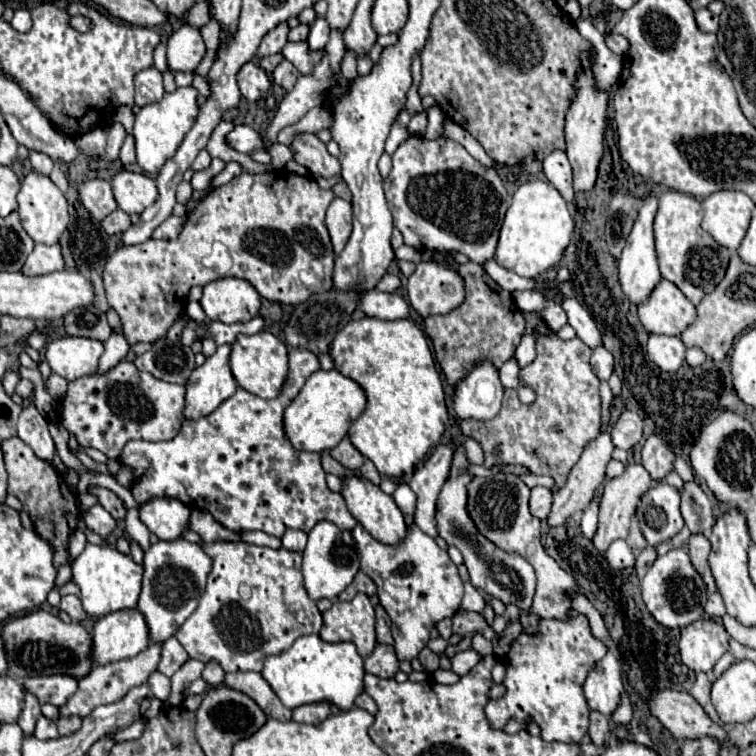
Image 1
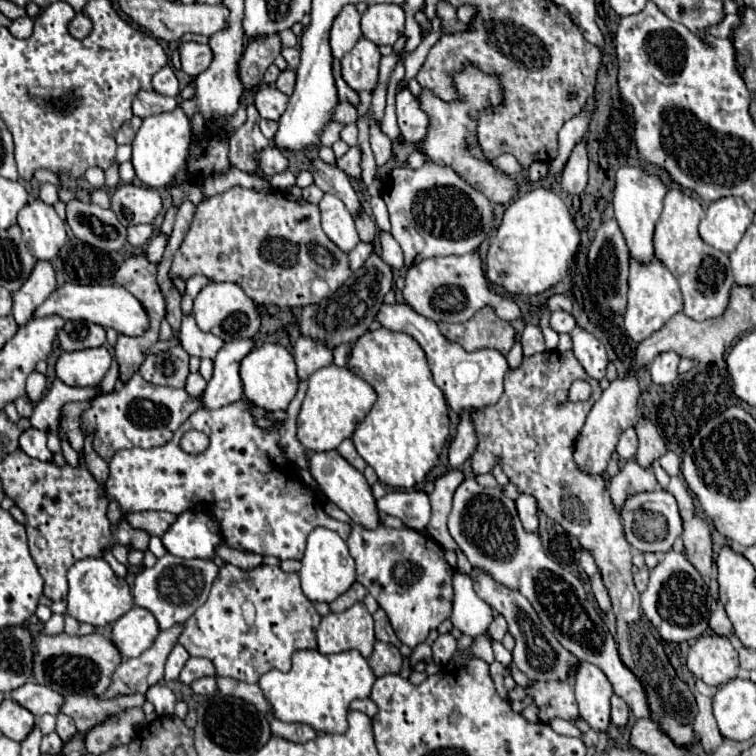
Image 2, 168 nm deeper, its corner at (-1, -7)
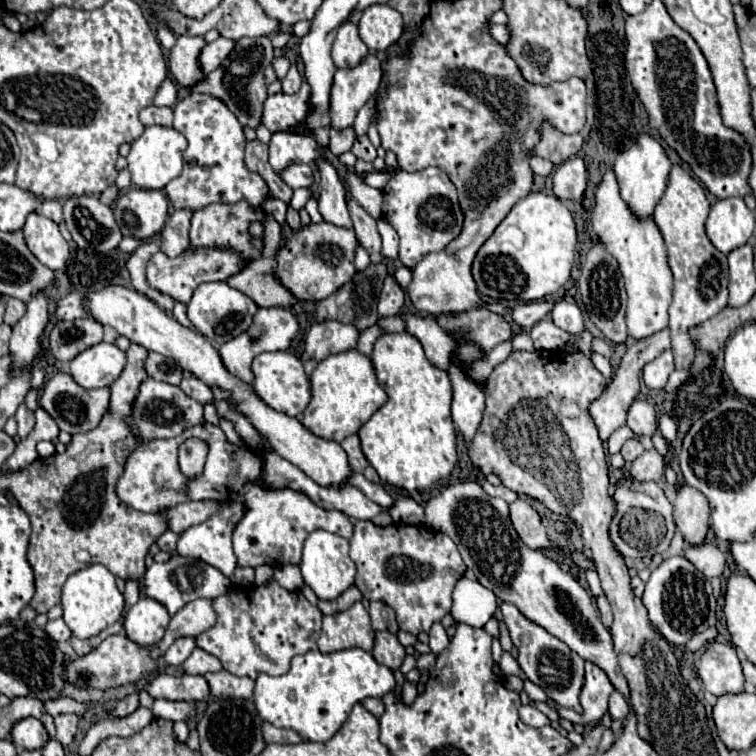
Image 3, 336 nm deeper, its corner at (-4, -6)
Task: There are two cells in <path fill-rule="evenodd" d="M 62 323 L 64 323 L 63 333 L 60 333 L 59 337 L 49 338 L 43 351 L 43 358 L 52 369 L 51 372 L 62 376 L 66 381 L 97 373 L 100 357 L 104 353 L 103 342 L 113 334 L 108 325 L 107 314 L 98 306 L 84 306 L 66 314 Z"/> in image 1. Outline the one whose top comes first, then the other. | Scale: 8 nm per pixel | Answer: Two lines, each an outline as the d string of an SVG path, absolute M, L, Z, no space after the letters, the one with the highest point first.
M95 305L72 310L63 317L62 323L64 323L62 332L67 336L93 338L105 342L113 334L108 325L107 314Z
M67 336L49 338L43 351L43 358L52 369L66 381L77 380L97 373L104 345L100 340Z

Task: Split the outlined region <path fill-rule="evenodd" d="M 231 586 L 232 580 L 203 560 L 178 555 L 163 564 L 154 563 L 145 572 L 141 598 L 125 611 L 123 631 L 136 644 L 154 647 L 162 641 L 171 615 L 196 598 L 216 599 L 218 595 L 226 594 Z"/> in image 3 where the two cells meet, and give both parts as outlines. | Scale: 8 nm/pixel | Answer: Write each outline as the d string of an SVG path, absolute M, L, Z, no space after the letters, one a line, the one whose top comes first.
M178 555L177 557L172 556L163 564L154 563L147 567L141 595L154 598L173 615L177 614L188 602L192 602L196 598L216 599L218 595L226 594L231 586L232 580L226 578L214 566L203 560Z
M141 595L138 602L125 611L123 631L136 644L154 647L162 641L170 622L171 614L163 604Z

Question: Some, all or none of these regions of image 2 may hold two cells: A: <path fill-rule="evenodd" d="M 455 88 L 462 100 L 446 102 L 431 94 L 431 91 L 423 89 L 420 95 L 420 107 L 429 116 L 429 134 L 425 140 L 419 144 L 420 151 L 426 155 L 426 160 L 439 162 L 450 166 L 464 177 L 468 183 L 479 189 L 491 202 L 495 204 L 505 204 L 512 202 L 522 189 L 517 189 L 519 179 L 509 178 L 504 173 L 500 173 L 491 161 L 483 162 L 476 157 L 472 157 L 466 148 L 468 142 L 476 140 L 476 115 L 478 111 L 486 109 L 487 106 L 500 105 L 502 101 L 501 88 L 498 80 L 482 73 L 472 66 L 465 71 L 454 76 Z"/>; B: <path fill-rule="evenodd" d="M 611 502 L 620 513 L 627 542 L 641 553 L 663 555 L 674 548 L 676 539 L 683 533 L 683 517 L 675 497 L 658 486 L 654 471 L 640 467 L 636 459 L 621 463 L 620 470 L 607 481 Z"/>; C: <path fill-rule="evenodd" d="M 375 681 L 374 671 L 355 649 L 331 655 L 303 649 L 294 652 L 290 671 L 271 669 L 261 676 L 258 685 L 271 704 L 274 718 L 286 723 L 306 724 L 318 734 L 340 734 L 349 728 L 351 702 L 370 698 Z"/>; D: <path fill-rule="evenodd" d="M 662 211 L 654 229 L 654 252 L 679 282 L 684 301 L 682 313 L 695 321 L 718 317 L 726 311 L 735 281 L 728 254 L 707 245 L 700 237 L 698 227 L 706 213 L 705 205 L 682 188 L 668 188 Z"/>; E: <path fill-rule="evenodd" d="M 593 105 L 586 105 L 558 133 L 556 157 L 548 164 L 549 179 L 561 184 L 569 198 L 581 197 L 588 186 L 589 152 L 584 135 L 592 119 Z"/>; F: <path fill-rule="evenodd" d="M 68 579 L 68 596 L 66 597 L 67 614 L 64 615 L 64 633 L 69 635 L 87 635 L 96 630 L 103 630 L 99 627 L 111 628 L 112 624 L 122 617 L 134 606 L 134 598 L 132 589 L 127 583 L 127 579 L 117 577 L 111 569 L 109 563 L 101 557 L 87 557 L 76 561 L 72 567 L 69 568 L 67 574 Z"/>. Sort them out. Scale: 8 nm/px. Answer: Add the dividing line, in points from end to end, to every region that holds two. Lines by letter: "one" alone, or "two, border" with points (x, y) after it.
A: one
B: two, border (659, 487), (653, 490), (637, 492), (629, 496), (622, 504), (620, 513)
C: one
D: one
E: two, border (582, 139), (570, 152), (558, 181)
F: two, border (67, 614), (74, 616), (81, 622), (89, 623), (95, 630)

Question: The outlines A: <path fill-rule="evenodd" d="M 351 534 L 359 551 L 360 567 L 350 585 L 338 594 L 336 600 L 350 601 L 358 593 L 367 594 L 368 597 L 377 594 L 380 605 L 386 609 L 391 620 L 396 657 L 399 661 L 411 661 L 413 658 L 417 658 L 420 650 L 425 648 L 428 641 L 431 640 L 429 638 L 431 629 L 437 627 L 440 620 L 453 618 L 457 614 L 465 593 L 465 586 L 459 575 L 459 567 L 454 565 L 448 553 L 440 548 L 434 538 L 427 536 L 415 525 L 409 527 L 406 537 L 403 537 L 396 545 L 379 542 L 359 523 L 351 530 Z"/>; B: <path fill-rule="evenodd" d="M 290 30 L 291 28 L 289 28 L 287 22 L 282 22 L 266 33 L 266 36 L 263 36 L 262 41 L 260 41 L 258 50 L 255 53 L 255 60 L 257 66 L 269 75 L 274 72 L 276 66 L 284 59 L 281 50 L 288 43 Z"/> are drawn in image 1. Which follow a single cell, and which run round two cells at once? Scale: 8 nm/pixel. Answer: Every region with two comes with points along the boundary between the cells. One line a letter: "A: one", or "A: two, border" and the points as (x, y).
A: two, border (359, 571), (369, 577), (375, 585), (377, 593)
B: two, border (280, 53), (273, 53), (256, 60)

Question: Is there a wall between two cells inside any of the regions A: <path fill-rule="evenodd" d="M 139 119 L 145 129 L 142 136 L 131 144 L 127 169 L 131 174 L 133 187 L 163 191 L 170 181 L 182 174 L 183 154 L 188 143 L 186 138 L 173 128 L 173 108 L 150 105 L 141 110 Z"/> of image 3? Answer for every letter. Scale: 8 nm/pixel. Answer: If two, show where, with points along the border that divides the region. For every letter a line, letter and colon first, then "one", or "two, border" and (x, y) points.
A: two, border (145, 127), (155, 124), (172, 127)

